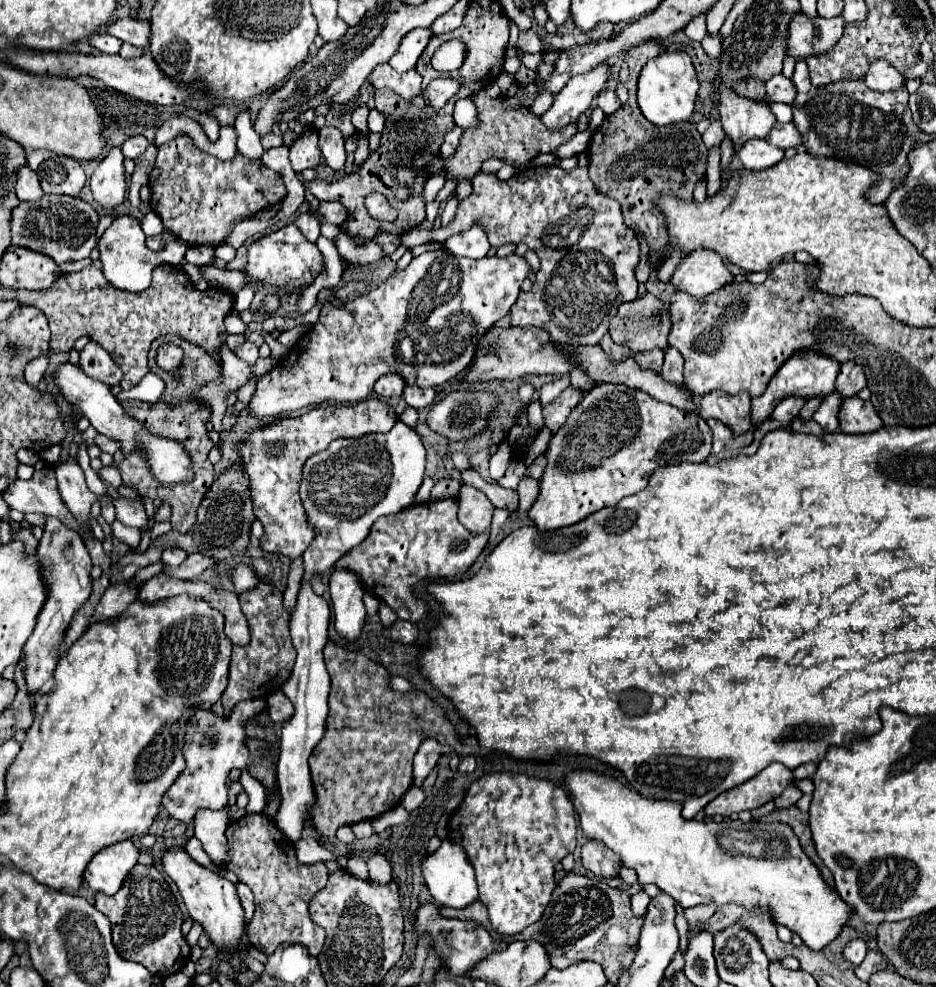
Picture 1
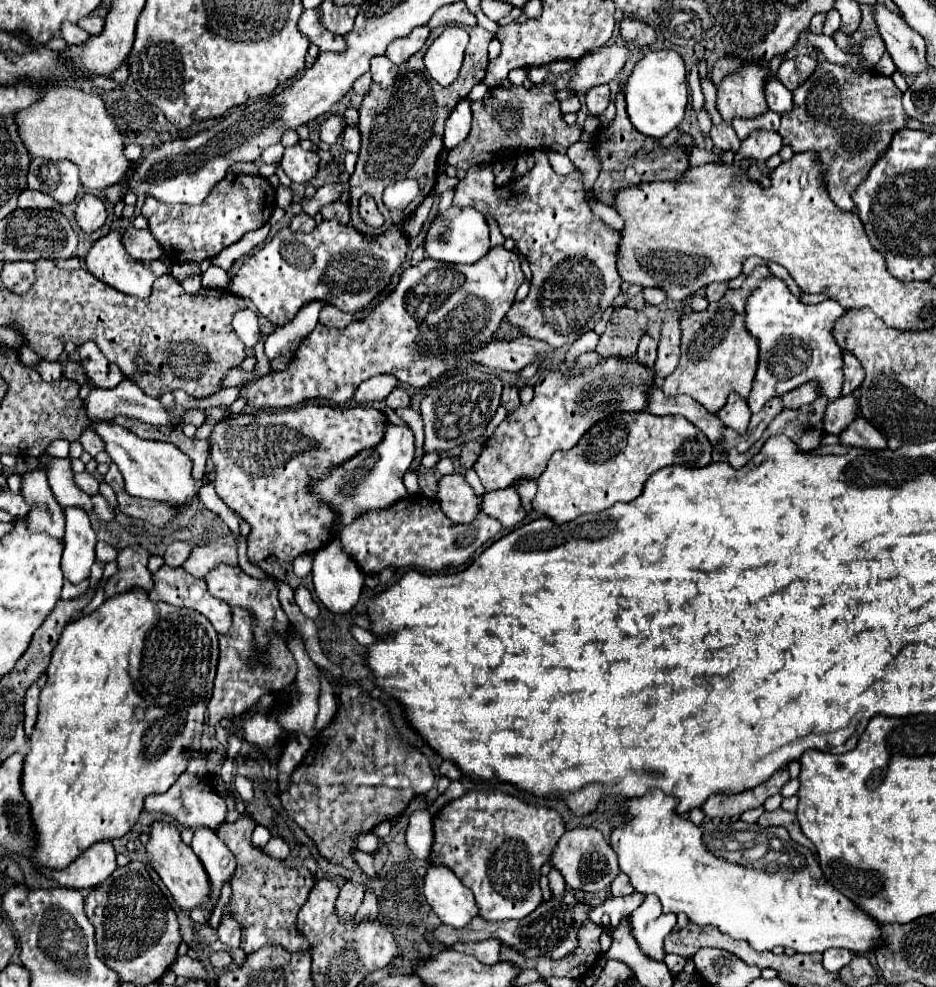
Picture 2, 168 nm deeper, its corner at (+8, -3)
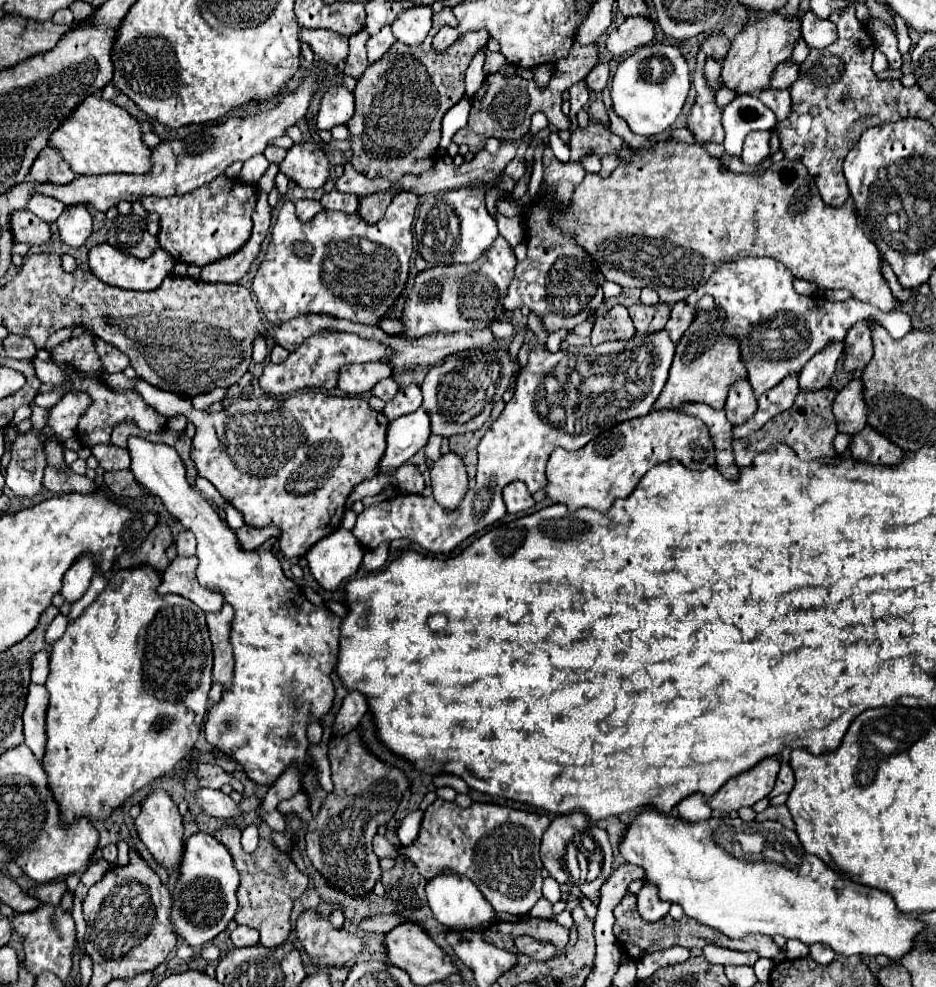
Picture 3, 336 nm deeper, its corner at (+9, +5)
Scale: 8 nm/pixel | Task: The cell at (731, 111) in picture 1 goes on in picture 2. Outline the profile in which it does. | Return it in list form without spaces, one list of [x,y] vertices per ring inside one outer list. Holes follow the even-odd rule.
[[[744,62],[738,72],[732,72],[730,76],[726,76],[726,80],[722,80],[722,84],[718,84],[718,100],[716,100],[716,108],[722,114],[724,122],[732,122],[738,116],[758,116],[762,112],[768,110],[766,104],[766,94],[764,94],[764,86],[766,80],[770,80],[770,66],[762,68],[762,64],[754,64]]]

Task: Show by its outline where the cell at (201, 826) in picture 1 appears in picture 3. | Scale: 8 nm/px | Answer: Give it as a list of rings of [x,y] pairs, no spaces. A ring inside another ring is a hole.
[[[205,832],[193,834],[185,842],[181,876],[173,888],[173,926],[175,926],[175,932],[179,936],[183,936],[187,940],[187,944],[191,944],[191,946],[203,946],[203,944],[211,942],[219,932],[223,932],[227,928],[229,920],[233,918],[233,914],[237,910],[237,898],[235,898],[237,884],[239,884],[239,872],[233,864],[229,850],[219,840],[215,840],[215,836],[211,836],[211,834],[205,834]]]

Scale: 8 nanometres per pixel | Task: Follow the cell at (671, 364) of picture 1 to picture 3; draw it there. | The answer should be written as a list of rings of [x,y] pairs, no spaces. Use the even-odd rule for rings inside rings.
[[[677,302],[671,308],[671,316],[669,316],[669,322],[667,322],[667,332],[669,332],[669,338],[673,342],[679,342],[683,332],[689,328],[693,316],[695,316],[695,308],[689,308],[685,302]]]

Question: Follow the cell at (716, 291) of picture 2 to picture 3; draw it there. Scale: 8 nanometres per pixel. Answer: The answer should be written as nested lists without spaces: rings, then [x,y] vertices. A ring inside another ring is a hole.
[[[749,256],[733,264],[721,264],[707,284],[687,298],[687,304],[695,308],[704,295],[713,296],[715,304],[727,316],[725,332],[739,338],[741,358],[745,360],[749,384],[757,398],[777,386],[785,376],[799,374],[817,352],[833,342],[845,340],[847,330],[859,320],[873,316],[893,338],[903,338],[913,328],[911,316],[901,310],[881,312],[879,308],[855,298],[829,302],[821,296],[801,296],[793,290],[793,274],[769,256]]]

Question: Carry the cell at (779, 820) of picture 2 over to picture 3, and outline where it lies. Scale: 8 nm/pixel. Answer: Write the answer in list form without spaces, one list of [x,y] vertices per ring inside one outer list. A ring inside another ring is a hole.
[[[769,806],[767,810],[759,812],[755,820],[757,820],[757,822],[763,822],[763,820],[777,820],[777,822],[781,822],[785,828],[795,830],[795,822],[793,822],[791,812],[789,812],[787,806]]]

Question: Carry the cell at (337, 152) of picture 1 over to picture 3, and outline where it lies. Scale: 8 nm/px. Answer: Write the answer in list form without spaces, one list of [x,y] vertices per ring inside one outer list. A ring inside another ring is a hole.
[[[345,86],[329,88],[321,98],[321,110],[317,114],[317,128],[331,130],[333,126],[347,124],[353,116],[353,94]]]

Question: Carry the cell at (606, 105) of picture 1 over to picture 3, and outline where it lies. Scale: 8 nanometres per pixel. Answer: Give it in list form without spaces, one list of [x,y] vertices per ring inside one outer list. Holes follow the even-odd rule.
[[[609,64],[595,66],[585,78],[591,92],[601,92],[607,86],[607,80],[609,80]]]

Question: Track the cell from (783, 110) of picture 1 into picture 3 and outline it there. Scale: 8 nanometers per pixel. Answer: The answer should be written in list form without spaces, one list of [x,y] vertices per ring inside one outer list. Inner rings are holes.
[[[737,96],[723,110],[725,152],[731,156],[741,156],[741,146],[749,132],[773,130],[775,124],[775,114],[765,108],[765,104],[761,104],[757,96]]]

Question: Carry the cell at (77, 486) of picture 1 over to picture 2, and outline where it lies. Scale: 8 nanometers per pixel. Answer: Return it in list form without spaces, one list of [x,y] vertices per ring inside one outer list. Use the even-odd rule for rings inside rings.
[[[66,508],[66,536],[64,536],[64,556],[62,572],[72,584],[78,584],[90,576],[90,566],[94,564],[96,534],[90,528],[90,520],[82,508]]]

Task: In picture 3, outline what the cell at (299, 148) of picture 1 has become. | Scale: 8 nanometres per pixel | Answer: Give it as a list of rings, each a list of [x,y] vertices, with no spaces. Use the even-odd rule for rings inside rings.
[[[311,142],[293,144],[279,164],[279,170],[303,190],[317,190],[329,178],[329,160],[323,150]]]

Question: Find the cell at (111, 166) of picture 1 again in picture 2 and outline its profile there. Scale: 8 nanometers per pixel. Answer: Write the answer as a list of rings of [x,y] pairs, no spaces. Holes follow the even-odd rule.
[[[84,194],[74,208],[74,218],[82,232],[92,234],[106,222],[106,206],[96,196]]]

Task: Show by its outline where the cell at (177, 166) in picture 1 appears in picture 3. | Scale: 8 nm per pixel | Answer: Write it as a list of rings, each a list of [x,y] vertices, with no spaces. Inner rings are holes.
[[[221,174],[211,184],[207,184],[205,188],[199,188],[191,196],[169,196],[169,198],[145,196],[141,200],[141,204],[143,204],[145,210],[157,212],[157,216],[159,216],[161,230],[159,230],[159,236],[157,238],[159,238],[159,244],[161,244],[163,250],[167,250],[177,262],[205,266],[209,262],[221,260],[221,258],[237,252],[243,246],[243,242],[251,236],[251,228],[253,228],[251,214],[255,212],[257,196],[259,196],[257,184],[245,184],[239,178],[231,180],[225,174]]]

